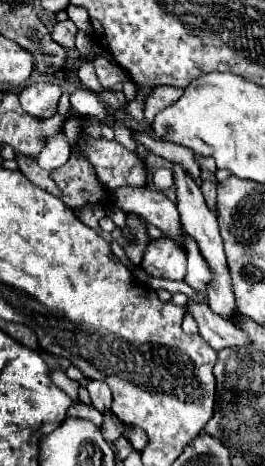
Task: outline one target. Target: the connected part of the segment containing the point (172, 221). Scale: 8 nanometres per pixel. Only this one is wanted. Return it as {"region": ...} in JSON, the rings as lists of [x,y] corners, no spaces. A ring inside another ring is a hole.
{"region":[[[122,186],[110,190],[114,196],[114,204],[124,210],[124,212],[134,212],[148,220],[148,224],[154,224],[160,228],[168,238],[176,240],[182,244],[182,226],[178,218],[176,204],[162,192],[152,190],[152,188],[132,188],[132,186]]]}

